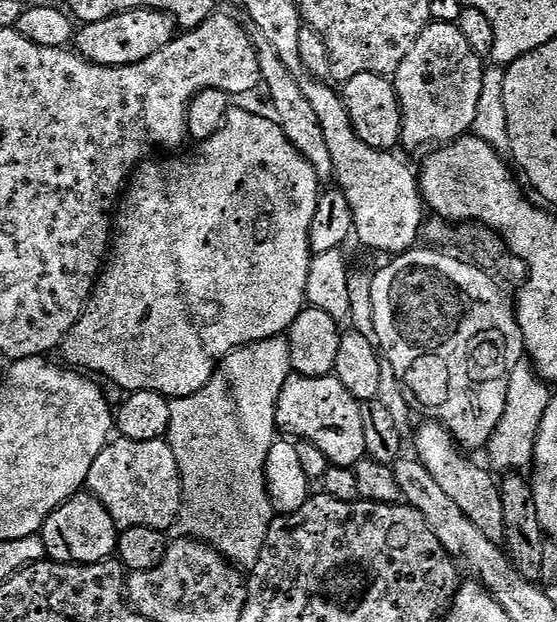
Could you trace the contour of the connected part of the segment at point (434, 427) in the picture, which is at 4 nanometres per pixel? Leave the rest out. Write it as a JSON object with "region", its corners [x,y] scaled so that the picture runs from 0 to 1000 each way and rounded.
{"region":[[[767,677],[761,682],[747,691],[741,703],[747,736],[770,756],[785,780],[792,781],[792,786],[826,814],[828,822],[856,844],[856,850],[871,859],[878,870],[901,875],[908,868],[908,847],[894,775],[883,767],[887,762],[876,752],[871,756],[838,738],[842,735],[811,699],[788,680]]]}

